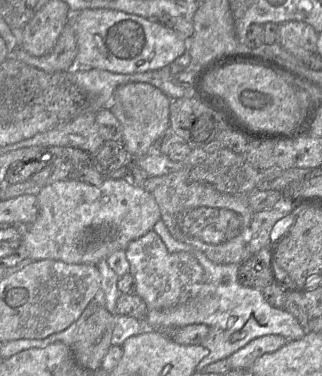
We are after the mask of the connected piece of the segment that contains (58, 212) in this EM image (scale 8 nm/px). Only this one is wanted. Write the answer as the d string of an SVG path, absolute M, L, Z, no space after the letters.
M68 178L43 186L41 191L37 195L37 199L39 206L38 216L36 220L28 227L28 230L25 234L25 247L28 253L28 257L33 261L51 259L62 261L68 264L97 265L101 260L107 259L107 257L112 252L116 250L125 250L131 241L145 235L150 230L153 230L153 227L156 224L156 222L161 219L160 208L152 194L146 191L142 185L136 185L129 179L123 178L106 178L100 185L92 185L75 178Z

